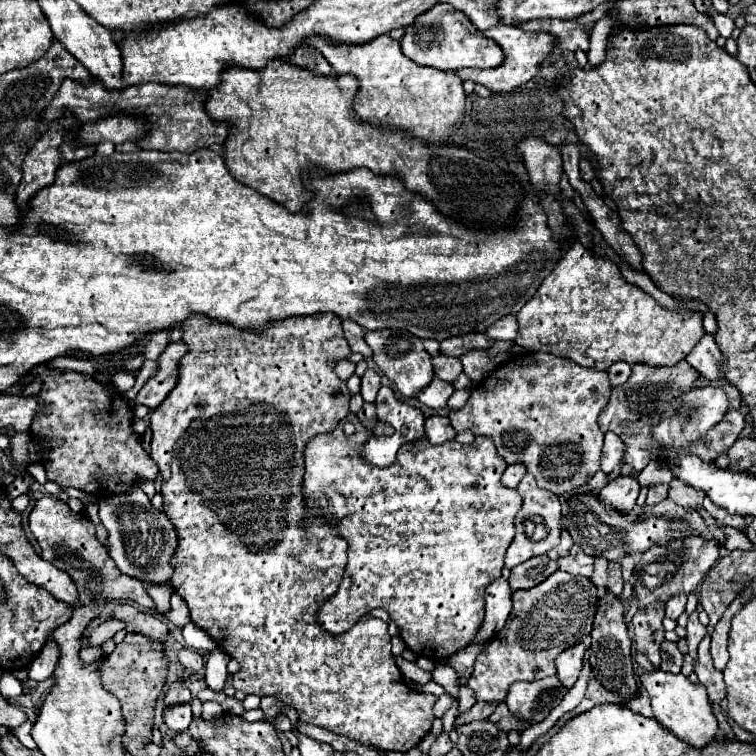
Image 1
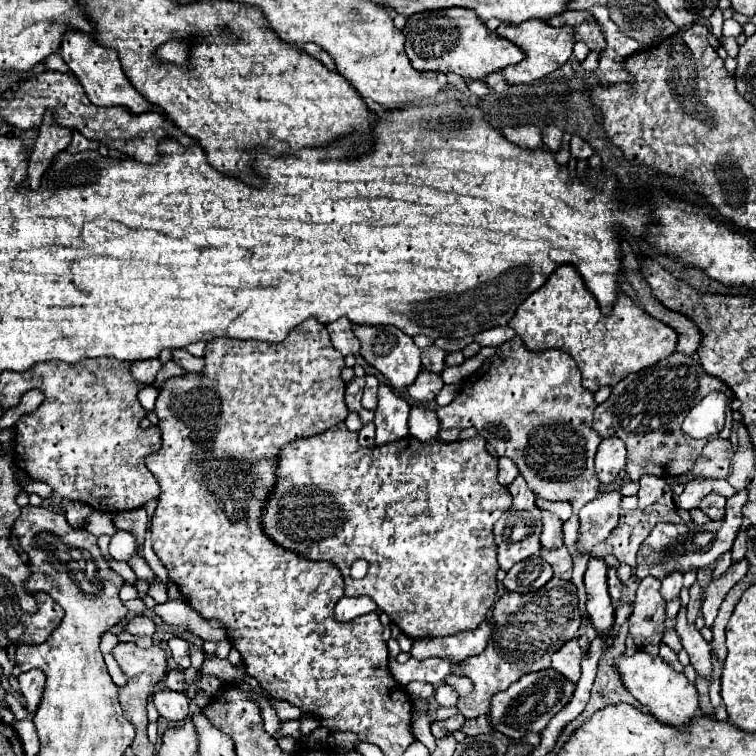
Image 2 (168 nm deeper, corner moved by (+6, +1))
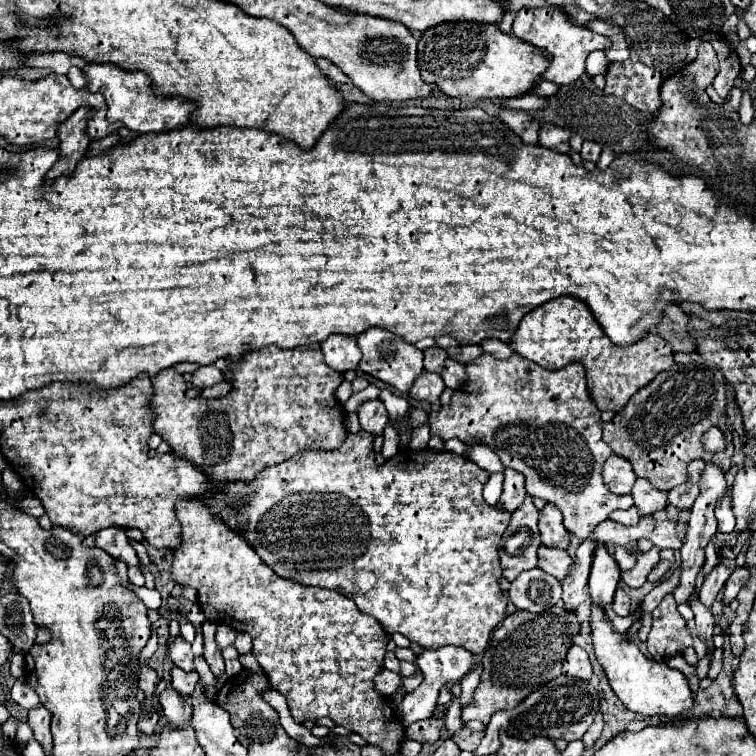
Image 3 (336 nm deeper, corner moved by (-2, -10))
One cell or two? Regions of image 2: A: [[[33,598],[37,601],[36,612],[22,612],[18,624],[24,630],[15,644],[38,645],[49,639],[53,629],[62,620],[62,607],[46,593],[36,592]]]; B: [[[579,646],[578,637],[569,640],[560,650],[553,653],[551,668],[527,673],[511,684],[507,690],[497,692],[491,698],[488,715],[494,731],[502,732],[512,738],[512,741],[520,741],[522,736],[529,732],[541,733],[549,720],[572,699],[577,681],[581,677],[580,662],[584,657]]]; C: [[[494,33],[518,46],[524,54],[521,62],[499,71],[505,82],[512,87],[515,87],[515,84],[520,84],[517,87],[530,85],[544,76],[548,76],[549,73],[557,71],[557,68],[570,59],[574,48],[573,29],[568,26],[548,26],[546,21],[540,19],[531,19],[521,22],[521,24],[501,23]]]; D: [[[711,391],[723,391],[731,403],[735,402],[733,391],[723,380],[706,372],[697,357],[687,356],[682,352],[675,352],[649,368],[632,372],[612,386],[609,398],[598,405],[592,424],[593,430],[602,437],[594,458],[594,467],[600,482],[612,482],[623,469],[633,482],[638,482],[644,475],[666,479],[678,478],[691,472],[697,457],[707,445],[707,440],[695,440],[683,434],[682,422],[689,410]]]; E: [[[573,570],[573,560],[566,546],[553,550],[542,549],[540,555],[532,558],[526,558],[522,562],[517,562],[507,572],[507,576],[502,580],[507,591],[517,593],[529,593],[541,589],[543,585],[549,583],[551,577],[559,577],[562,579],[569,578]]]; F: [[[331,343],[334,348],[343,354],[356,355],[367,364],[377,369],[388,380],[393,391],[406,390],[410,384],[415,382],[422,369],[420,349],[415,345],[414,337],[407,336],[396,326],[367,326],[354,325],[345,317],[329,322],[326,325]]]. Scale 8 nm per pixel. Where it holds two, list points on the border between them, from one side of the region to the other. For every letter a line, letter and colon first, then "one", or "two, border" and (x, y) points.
A: one
B: two, border (551, 667), (564, 676), (576, 684)
C: one
D: two, border (602, 438), (605, 436), (616, 436), (624, 444), (624, 468)
E: two, border (540, 555), (552, 568), (554, 576)
F: two, border (354, 325), (352, 330), (360, 343), (359, 356)

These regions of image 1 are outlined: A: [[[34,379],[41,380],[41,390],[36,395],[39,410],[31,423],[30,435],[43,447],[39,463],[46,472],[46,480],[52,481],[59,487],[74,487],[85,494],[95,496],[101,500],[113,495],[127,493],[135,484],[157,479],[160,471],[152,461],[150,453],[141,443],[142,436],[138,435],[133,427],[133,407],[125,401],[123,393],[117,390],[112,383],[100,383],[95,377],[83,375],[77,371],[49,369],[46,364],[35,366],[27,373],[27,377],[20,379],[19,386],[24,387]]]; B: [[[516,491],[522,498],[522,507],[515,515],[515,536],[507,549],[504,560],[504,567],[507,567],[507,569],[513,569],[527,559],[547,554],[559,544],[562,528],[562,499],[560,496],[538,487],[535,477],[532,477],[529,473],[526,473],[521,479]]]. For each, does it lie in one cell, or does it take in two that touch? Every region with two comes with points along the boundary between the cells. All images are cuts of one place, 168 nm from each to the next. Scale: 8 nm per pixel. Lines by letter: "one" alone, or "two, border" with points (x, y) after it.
A: one
B: one

